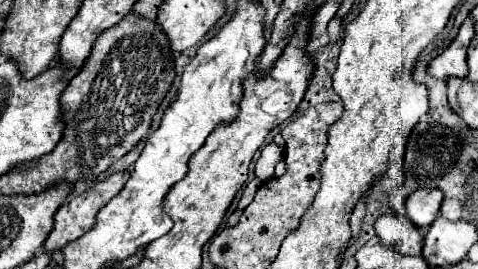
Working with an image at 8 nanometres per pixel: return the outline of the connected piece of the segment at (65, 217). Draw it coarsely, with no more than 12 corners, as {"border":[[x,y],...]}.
{"border":[[113,173],[55,213],[43,245],[53,253],[95,225],[95,215],[129,179]]}

